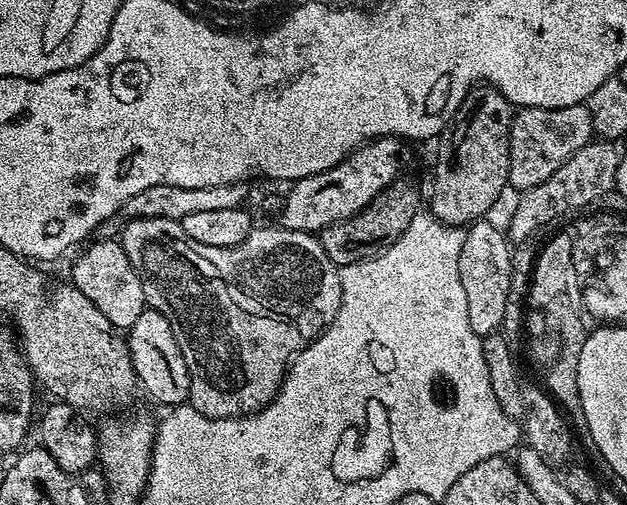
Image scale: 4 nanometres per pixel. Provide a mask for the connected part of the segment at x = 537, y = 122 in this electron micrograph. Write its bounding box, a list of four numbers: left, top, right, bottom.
[509,105,593,192]

